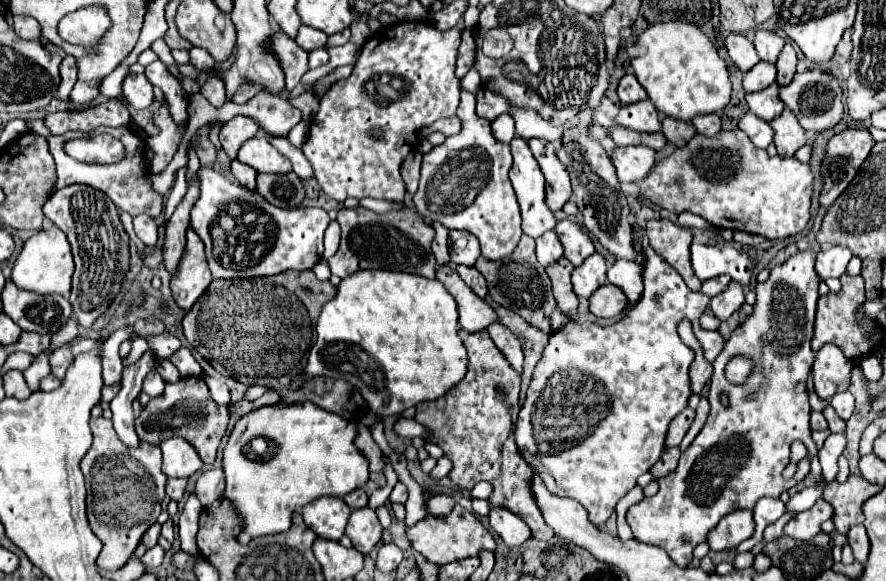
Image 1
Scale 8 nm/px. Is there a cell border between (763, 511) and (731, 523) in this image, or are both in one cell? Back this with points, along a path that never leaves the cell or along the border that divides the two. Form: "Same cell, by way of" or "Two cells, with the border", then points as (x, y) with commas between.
Two cells, with the border (737, 549), (737, 547), (742, 542), (749, 540), (754, 535), (756, 523), (753, 519), (753, 509)

